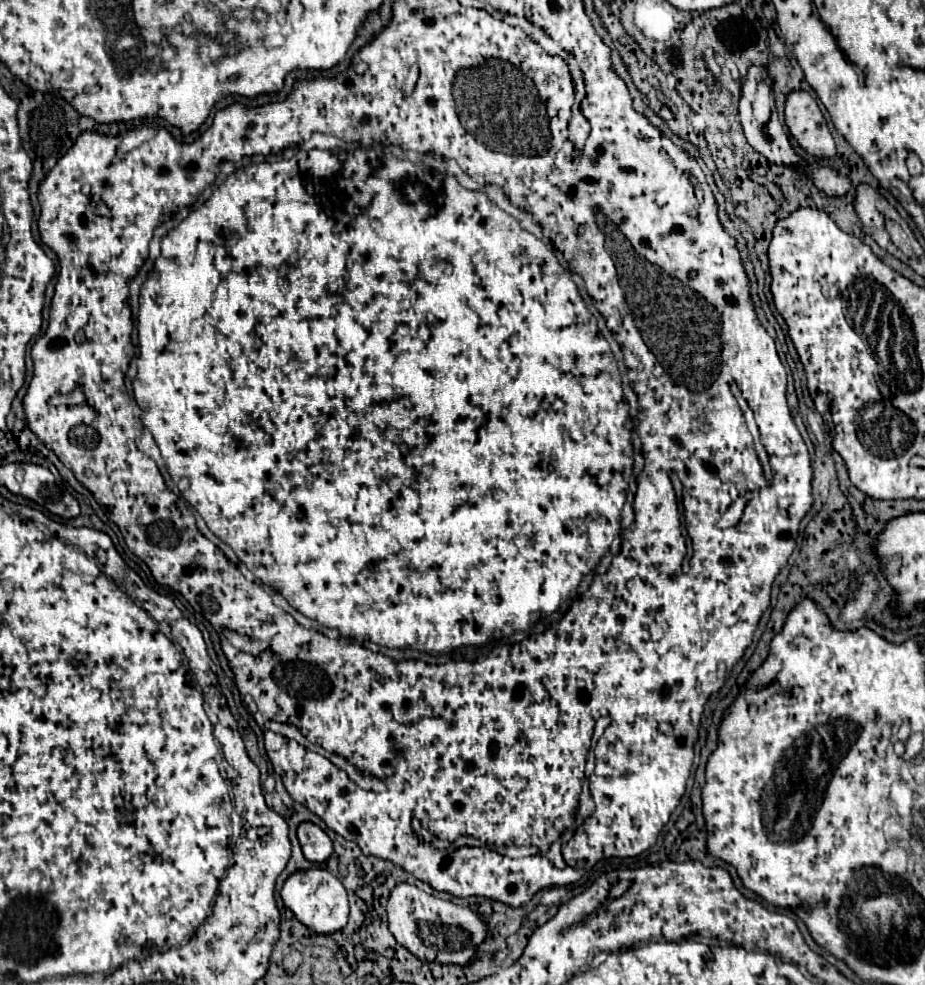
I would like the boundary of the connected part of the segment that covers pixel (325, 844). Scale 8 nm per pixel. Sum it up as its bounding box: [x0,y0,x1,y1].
[297,822,333,862]

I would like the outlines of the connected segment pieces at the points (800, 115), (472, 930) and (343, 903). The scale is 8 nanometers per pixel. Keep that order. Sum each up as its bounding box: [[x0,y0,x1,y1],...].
[[785,92,835,158],[387,882,489,966],[281,868,347,934]]

